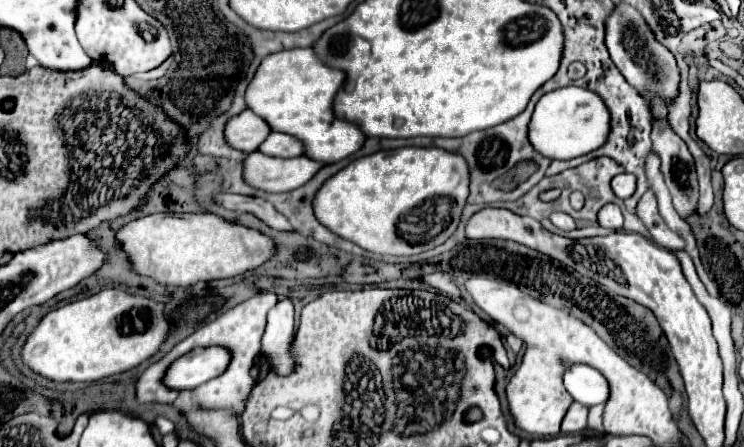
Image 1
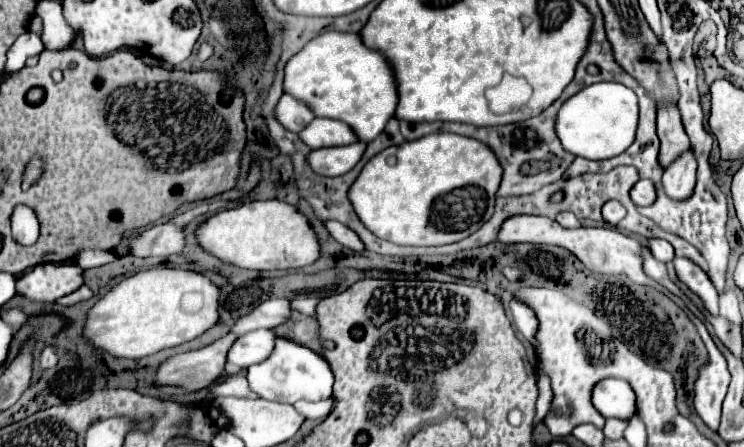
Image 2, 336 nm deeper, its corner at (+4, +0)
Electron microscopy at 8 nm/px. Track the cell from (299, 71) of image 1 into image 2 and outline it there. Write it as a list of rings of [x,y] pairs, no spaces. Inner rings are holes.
[[[326,31],[312,39],[286,63],[284,91],[312,107],[316,117],[330,117],[348,123],[360,141],[370,143],[394,117],[398,85],[386,57],[364,45],[358,33]]]

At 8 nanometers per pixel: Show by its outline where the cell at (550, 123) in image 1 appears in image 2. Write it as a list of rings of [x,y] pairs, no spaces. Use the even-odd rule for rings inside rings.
[[[594,83],[584,87],[562,105],[556,121],[556,133],[562,141],[562,147],[570,153],[576,153],[578,157],[594,161],[612,159],[624,153],[636,137],[636,127],[638,97],[632,89],[620,83]]]

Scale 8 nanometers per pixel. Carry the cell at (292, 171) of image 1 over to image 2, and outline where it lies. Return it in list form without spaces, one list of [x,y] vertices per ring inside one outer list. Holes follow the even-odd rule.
[[[362,141],[344,145],[344,147],[316,149],[308,155],[308,163],[318,175],[338,177],[338,175],[348,173],[362,159],[364,151],[366,151],[366,145]]]

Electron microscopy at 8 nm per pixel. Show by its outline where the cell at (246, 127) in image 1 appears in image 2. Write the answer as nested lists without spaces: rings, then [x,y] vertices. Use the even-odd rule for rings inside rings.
[[[286,93],[282,95],[276,107],[276,117],[286,129],[300,133],[300,129],[304,129],[316,115],[312,113],[312,109],[308,109],[308,105],[304,105],[302,101],[296,101],[296,97]]]

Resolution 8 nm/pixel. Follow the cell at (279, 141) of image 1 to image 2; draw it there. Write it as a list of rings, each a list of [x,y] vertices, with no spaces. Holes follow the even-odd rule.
[[[316,117],[304,131],[300,131],[300,139],[312,149],[320,149],[356,143],[356,133],[352,133],[352,129],[344,121]]]

